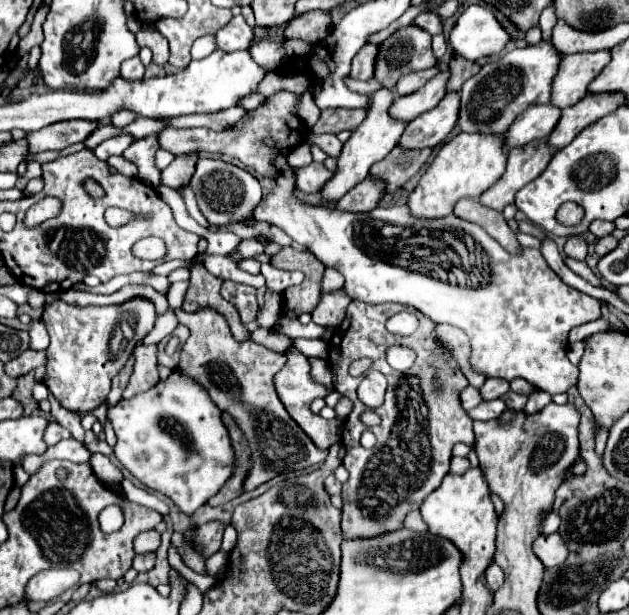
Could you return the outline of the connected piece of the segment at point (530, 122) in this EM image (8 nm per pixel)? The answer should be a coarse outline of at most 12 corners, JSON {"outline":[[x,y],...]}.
{"outline":[[530,105],[504,133],[506,145],[546,139],[562,111]]}

